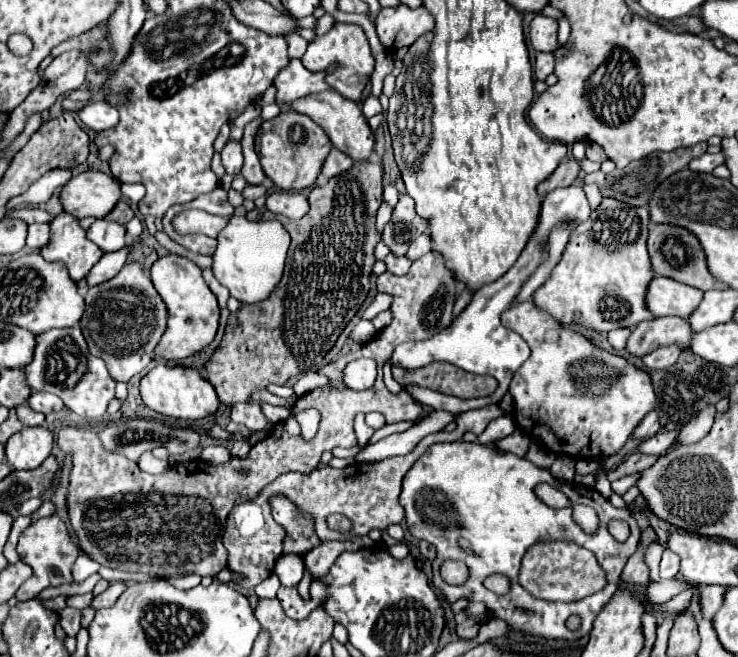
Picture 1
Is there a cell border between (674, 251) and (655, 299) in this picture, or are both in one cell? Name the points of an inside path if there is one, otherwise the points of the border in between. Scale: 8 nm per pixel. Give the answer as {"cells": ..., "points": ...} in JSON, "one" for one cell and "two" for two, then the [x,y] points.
{"cells":"two","points":[[655,274],[674,279],[674,281],[690,285],[690,287],[695,287],[704,292]]}

